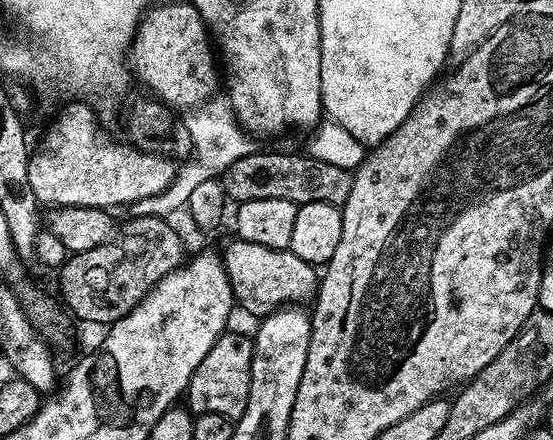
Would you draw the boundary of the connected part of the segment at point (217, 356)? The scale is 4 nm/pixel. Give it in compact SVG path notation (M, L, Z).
M226 331L207 351L203 363L195 371L187 390L187 405L194 414L214 413L230 419L243 415L247 407L247 395L251 391L251 359L253 342L241 333Z

